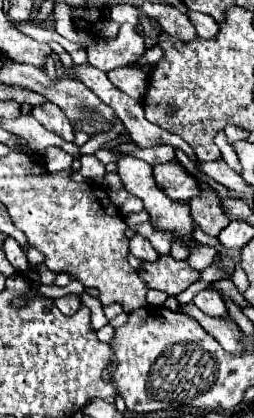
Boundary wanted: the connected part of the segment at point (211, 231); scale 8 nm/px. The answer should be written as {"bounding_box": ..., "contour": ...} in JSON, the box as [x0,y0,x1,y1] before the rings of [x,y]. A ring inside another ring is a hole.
{"bounding_box":[189,190,231,236],"contour":[[[203,190],[193,200],[189,200],[189,206],[191,206],[191,218],[209,236],[219,236],[219,232],[231,222],[219,196],[213,190]]]}

